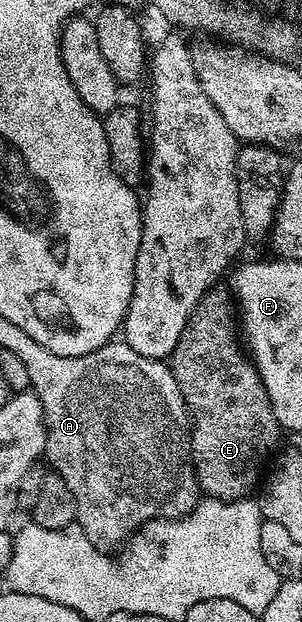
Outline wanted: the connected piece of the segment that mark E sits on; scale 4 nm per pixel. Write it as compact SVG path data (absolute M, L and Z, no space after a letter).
M206 294L198 303L183 329L183 337L179 337L179 345L175 345L171 366L189 406L197 484L210 499L248 499L262 482L263 468L270 458L269 450L277 443L279 428L263 381L239 342L234 316L229 316L224 297L213 294Z

